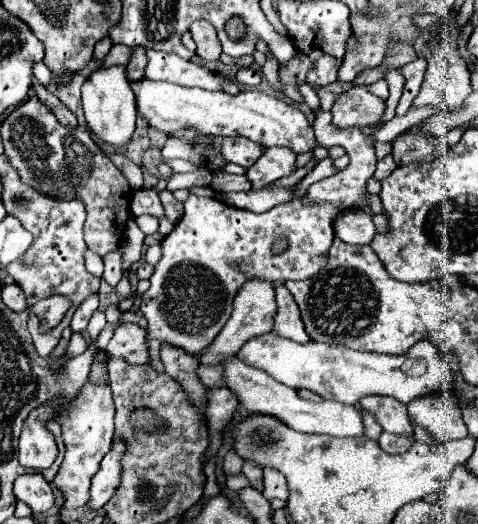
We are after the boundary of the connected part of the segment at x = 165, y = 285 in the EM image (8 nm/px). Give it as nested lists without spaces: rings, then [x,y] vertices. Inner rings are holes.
[[[318,106],[316,120],[314,120],[314,132],[318,144],[324,146],[344,146],[346,154],[350,156],[350,164],[344,172],[338,172],[330,178],[324,178],[308,188],[308,192],[302,198],[296,198],[292,202],[274,206],[272,210],[264,214],[254,214],[248,210],[240,210],[234,206],[228,206],[226,202],[220,202],[216,198],[200,198],[200,196],[190,196],[184,202],[184,216],[176,224],[174,232],[164,238],[162,242],[162,260],[156,264],[156,270],[150,278],[150,288],[142,296],[142,306],[140,310],[144,312],[148,320],[148,340],[156,338],[162,344],[174,344],[190,354],[198,354],[202,348],[210,346],[212,340],[220,334],[224,328],[226,320],[230,318],[232,312],[232,300],[236,292],[242,288],[242,284],[248,278],[264,278],[272,282],[280,280],[306,280],[314,276],[318,270],[326,266],[328,260],[328,250],[334,240],[334,220],[338,214],[344,210],[360,210],[368,208],[368,190],[366,184],[374,176],[376,170],[376,154],[374,154],[374,144],[376,142],[392,142],[396,136],[406,132],[408,128],[424,122],[426,118],[434,116],[436,108],[410,108],[404,116],[394,116],[390,122],[382,124],[376,128],[372,134],[364,134],[360,128],[336,128],[332,124],[330,112],[322,112]],[[280,236],[288,238],[288,250],[282,254],[274,256],[272,254],[272,242]]]

